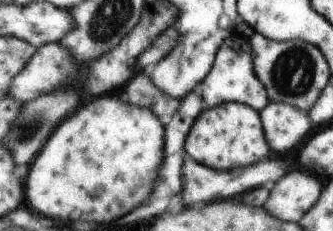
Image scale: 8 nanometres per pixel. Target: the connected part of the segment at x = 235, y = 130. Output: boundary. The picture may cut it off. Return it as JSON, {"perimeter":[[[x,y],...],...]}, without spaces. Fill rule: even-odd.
{"perimeter":[[[230,102],[212,109],[204,108],[188,132],[185,152],[196,163],[216,171],[230,171],[248,167],[269,159],[271,149],[266,143],[260,114],[249,105]]]}

